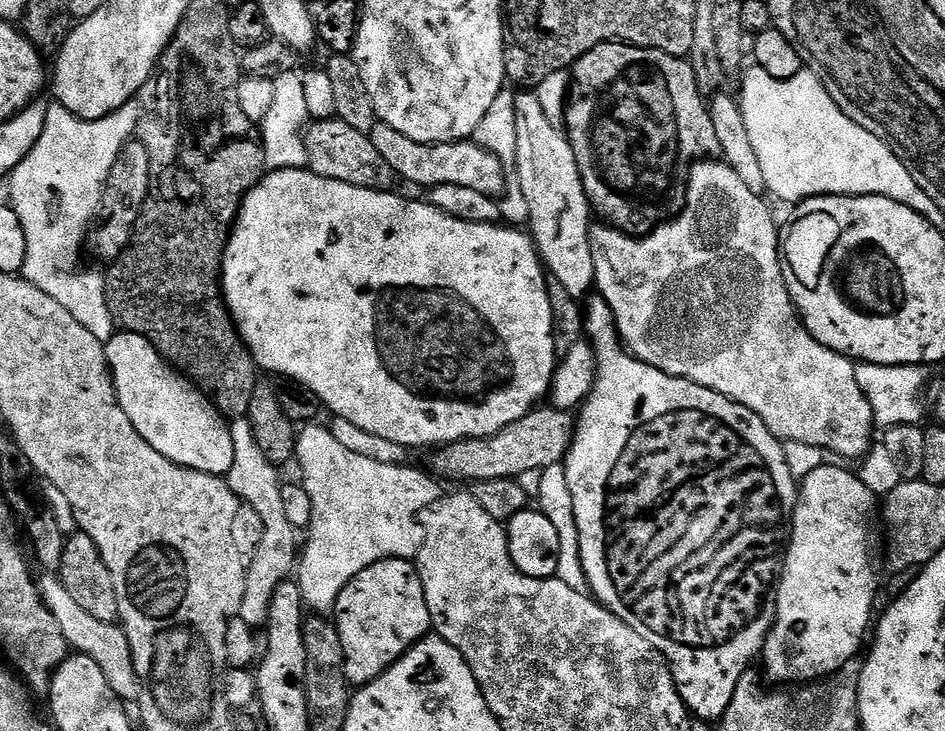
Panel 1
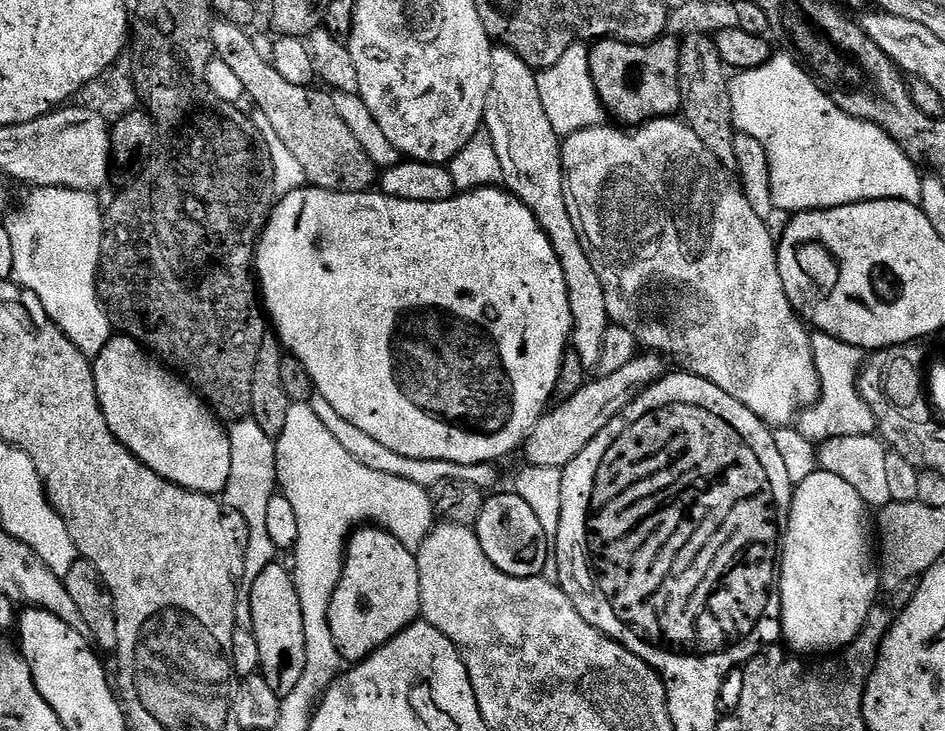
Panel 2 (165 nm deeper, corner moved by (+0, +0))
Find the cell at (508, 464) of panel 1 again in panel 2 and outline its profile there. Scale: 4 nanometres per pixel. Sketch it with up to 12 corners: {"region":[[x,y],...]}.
{"region":[[658,352],[597,375],[545,411],[522,445],[565,468],[666,374]]}

